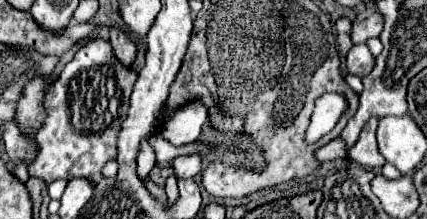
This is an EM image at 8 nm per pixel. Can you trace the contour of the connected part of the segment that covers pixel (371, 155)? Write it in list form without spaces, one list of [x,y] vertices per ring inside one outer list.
[[[370,119],[364,125],[364,129],[362,129],[358,141],[356,141],[356,145],[348,151],[348,159],[350,161],[356,161],[362,167],[370,167],[370,169],[376,169],[378,171],[386,161],[378,153],[376,135],[374,135],[376,133],[376,125],[378,125],[378,119]]]

